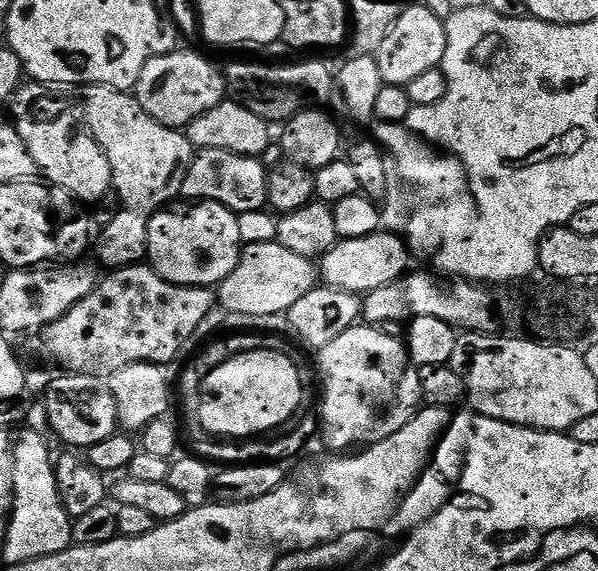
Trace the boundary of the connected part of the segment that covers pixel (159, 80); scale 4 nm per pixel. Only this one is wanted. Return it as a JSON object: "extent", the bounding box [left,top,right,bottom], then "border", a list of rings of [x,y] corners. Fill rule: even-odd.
{"extent":[133,49,227,129],"border":[[[175,49],[168,55],[150,59],[140,73],[140,81],[133,94],[139,105],[160,125],[184,129],[200,113],[208,113],[227,98],[226,81],[221,70],[217,71],[208,60],[194,51]]]}

